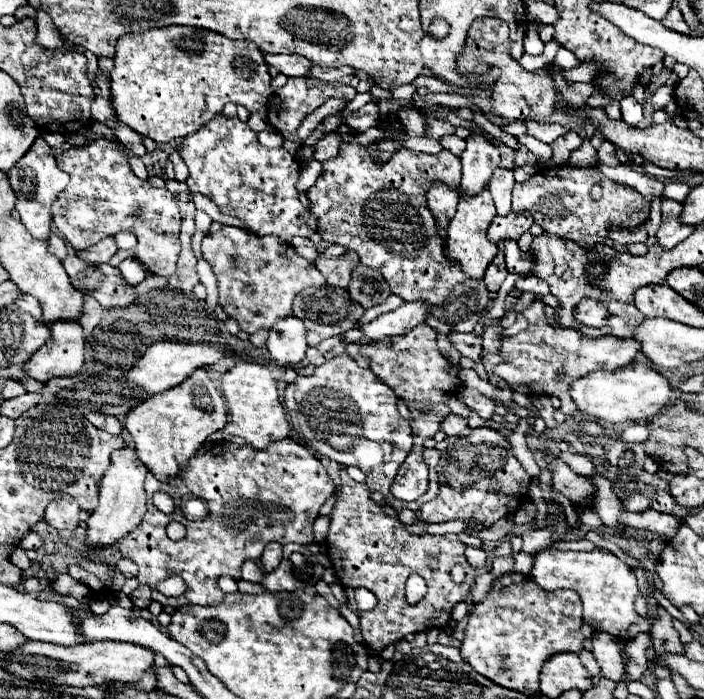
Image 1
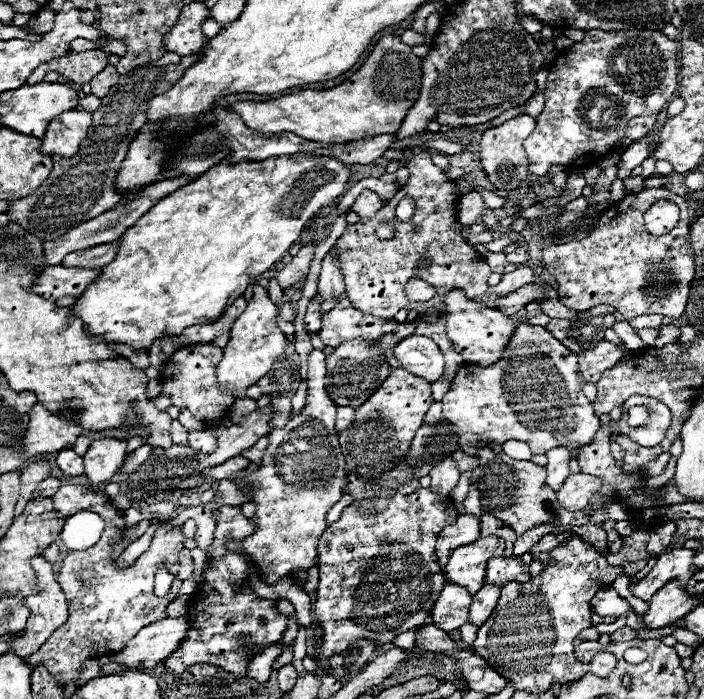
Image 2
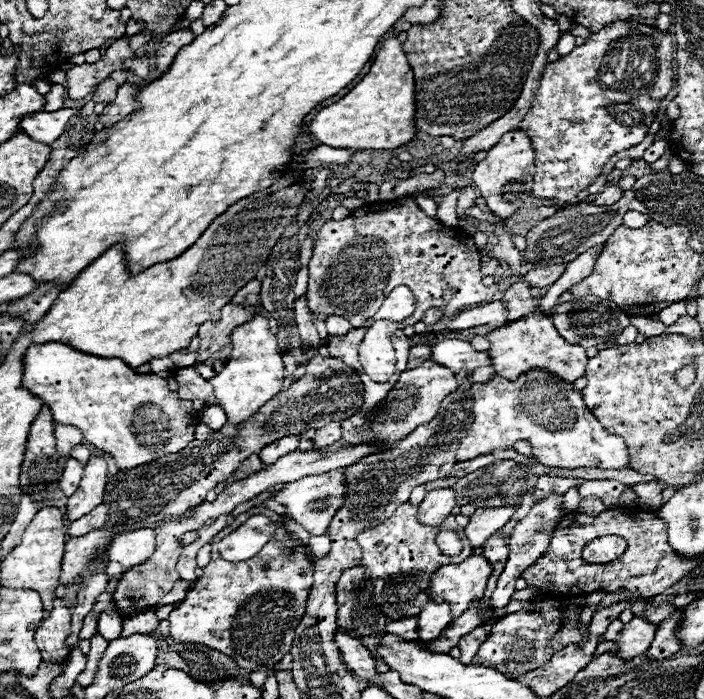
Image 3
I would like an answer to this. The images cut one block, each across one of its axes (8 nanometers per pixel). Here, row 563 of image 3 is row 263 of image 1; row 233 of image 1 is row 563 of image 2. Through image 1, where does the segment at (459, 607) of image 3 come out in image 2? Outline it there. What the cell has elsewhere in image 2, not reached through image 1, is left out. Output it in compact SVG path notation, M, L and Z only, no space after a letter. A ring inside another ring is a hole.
M494 534L456 548L446 564L448 582L464 584L470 594L476 594L484 586L486 562L492 556L502 556L504 548L506 548L504 540Z

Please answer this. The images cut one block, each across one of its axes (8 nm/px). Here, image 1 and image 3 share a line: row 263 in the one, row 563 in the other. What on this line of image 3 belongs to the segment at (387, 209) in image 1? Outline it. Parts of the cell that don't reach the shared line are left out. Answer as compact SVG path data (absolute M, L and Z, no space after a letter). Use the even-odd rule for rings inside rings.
M404 502L386 522L356 536L356 542L362 548L362 566L366 568L366 574L370 576L372 582L374 604L380 608L386 620L402 620L402 618L418 616L420 608L424 608L424 604L428 602L428 582L432 578L432 572L436 572L436 568L444 564L456 564L468 558L472 552L470 546L464 546L464 552L460 552L458 556L446 556L436 546L436 534L442 528L462 534L462 528L456 524L454 514L450 514L440 528L424 526L418 522L416 516L418 516L418 506Z

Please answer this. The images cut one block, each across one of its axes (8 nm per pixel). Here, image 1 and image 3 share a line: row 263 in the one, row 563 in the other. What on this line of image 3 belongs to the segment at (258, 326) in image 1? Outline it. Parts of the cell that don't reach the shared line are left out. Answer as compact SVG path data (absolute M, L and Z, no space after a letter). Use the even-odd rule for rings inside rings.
M260 506L236 516L234 524L220 530L210 544L214 548L210 564L204 568L204 574L192 582L180 608L172 610L168 616L172 640L216 648L232 656L244 670L274 668L292 646L294 628L304 616L304 604L312 588L314 566L306 558L306 546L288 536L280 514ZM254 514L264 514L274 522L276 532L272 540L250 560L234 564L220 558L216 544ZM264 592L284 592L288 596L260 596Z

